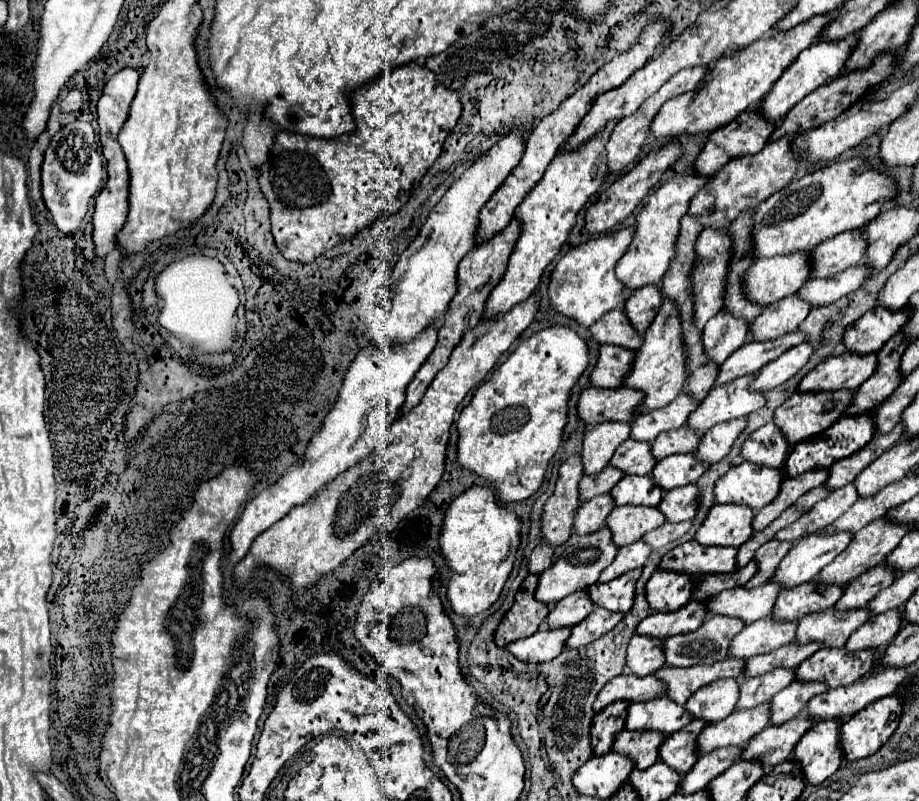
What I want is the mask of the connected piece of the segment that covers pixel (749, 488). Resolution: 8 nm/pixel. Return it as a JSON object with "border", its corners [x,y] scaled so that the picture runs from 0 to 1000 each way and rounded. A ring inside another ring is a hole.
{"border":[[[810,576],[779,600],[777,620],[779,628],[799,628],[825,640],[847,618],[849,603],[849,586],[836,586]]]}

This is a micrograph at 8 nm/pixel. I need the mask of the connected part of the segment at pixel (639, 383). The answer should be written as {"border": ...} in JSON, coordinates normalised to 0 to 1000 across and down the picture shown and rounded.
{"border":[[[729,376],[720,378],[714,398],[703,411],[699,423],[701,423],[701,428],[690,441],[688,458],[677,473],[677,483],[694,486],[694,488],[701,491],[701,498],[692,511],[694,518],[707,516],[707,513],[714,513],[714,511],[727,506],[733,496],[738,496],[738,491],[742,488],[742,481],[746,476],[746,458],[744,458],[746,446],[744,446],[744,438],[742,438],[740,396],[738,396],[738,386],[733,381],[729,381]]]}

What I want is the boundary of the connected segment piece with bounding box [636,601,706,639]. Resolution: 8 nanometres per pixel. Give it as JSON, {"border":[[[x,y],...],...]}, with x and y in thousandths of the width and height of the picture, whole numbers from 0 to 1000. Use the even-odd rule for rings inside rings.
{"border":[[[751,750],[744,760],[738,760],[736,765],[707,765],[692,785],[694,793],[714,795],[714,798],[727,798],[731,793],[751,790],[757,788],[764,780],[766,773],[766,753],[757,755],[757,750]]]}

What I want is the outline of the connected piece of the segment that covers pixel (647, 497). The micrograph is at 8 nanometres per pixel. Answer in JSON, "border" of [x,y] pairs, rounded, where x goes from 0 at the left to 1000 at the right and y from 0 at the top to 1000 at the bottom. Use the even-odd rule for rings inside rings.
{"border":[[[705,593],[701,596],[679,596],[666,610],[666,623],[670,630],[705,630],[714,633],[720,623],[720,610],[709,605]]]}

